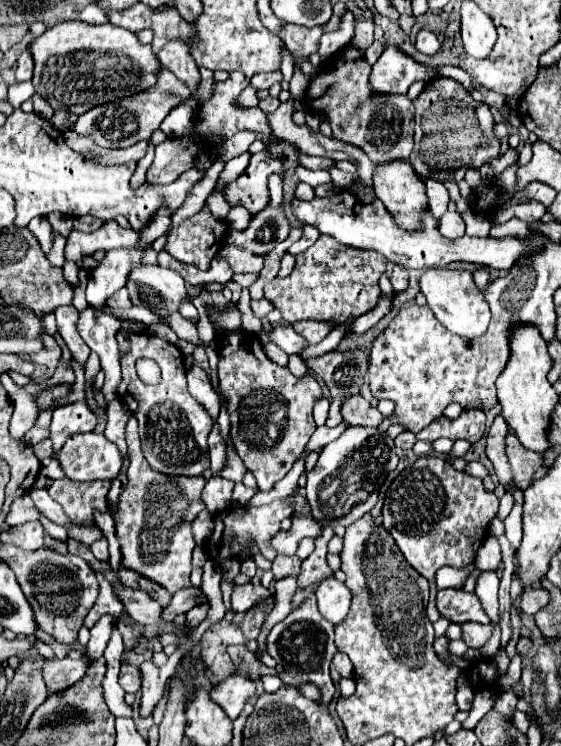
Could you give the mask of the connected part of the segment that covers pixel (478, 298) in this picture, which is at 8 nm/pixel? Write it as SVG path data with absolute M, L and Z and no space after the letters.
M427 269L421 279L421 293L427 297L427 305L435 313L441 325L445 325L451 333L467 337L467 339L477 339L479 335L487 333L491 311L489 303L485 301L483 291L477 289L473 281L473 271L467 269Z

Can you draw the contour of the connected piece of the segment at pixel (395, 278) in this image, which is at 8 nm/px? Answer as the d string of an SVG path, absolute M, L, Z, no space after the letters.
M393 265L393 271L391 271L391 283L393 283L393 289L395 291L403 291L407 287L407 269L399 267L399 265Z

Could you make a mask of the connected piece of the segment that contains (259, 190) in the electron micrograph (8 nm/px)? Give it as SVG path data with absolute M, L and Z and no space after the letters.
M267 151L251 155L251 163L247 171L233 183L225 187L225 197L233 205L243 205L249 211L263 209L269 201L267 191L267 177L271 173L281 175L281 159L273 159L267 155Z

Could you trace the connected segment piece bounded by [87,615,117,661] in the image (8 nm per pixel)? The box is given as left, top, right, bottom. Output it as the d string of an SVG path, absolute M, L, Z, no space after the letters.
M103 615L95 623L95 627L91 629L91 639L87 643L87 659L89 661L95 661L97 657L103 655L113 629L117 629L117 623L115 623L115 619L111 619L111 615Z

